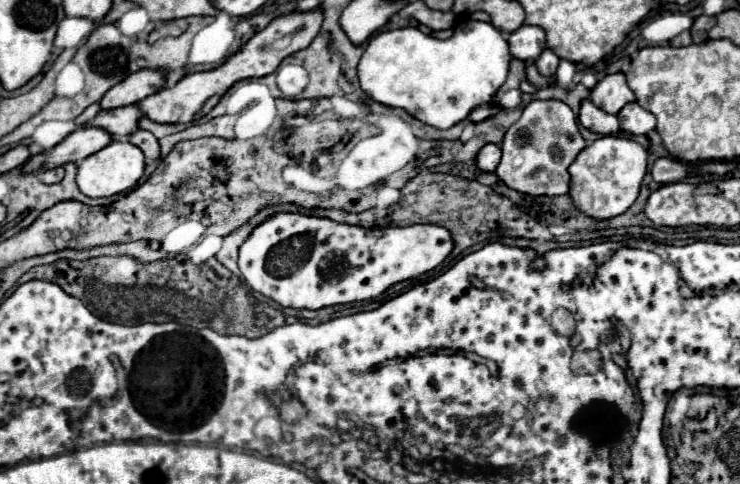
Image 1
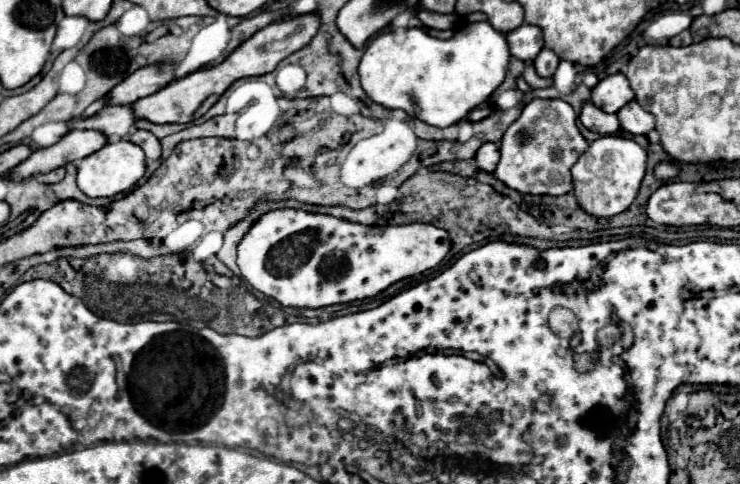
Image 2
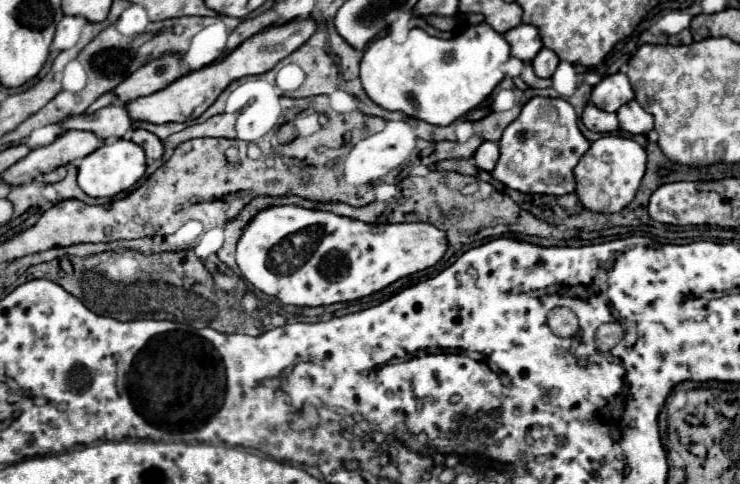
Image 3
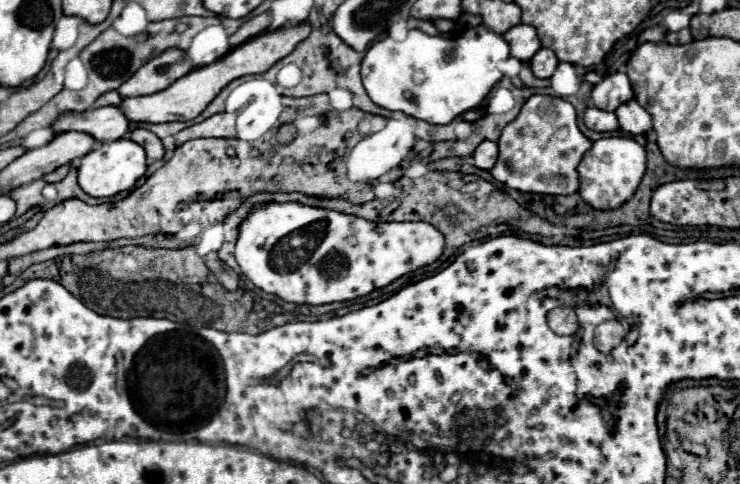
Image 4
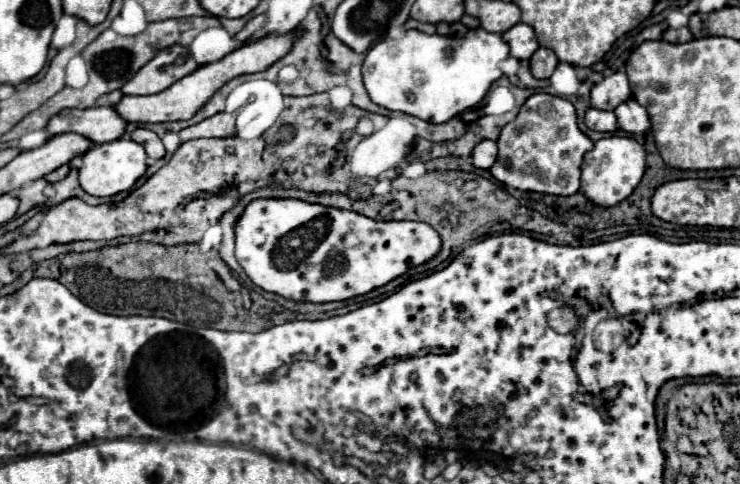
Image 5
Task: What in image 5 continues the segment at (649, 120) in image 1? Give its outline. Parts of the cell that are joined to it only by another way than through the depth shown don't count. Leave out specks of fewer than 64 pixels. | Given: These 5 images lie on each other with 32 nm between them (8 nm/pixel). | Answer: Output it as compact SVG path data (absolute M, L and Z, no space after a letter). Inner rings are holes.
M626 100L622 102L616 110L614 110L616 118L618 118L618 126L624 130L624 132L630 132L630 134L644 134L650 130L650 116L648 112L634 100Z

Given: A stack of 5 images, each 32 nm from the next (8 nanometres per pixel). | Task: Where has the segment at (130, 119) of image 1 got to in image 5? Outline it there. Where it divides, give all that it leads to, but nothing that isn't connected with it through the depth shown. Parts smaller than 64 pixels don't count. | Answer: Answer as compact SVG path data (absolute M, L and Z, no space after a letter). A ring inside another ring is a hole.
M114 106L86 108L86 110L62 110L54 116L46 130L56 136L64 132L76 132L90 138L96 144L118 140L126 134L126 120Z

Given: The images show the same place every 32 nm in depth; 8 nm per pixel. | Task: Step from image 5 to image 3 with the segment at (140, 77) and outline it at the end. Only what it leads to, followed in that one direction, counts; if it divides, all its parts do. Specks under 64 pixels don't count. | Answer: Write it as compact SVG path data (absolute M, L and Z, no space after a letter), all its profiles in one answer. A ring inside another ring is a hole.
M162 56L160 60L152 60L138 68L132 76L128 76L122 84L114 88L116 98L122 104L128 104L136 98L150 96L168 84L172 84L176 78L180 78L180 58L178 56Z

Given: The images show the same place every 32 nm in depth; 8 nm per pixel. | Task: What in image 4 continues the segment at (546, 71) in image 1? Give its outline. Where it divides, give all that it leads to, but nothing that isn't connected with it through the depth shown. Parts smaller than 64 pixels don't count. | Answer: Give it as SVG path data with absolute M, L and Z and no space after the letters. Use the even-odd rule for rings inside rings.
M542 48L534 54L534 58L530 60L530 66L532 66L532 72L536 78L550 78L558 66L558 58L552 50Z

